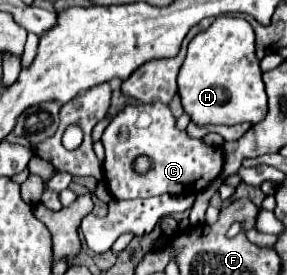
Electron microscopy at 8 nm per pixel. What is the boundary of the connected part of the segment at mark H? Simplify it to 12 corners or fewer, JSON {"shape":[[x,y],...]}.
{"shape":[[219,16],[177,76],[197,126],[261,122],[255,34]]}

